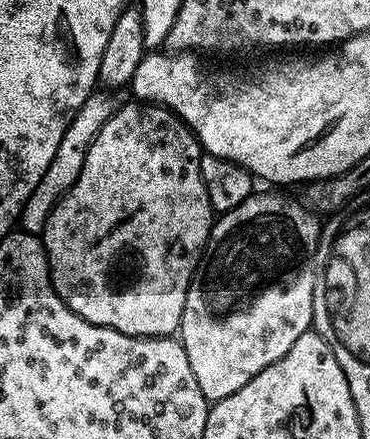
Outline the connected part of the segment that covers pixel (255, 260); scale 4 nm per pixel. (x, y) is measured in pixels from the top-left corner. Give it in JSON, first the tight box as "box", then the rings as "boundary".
{"box":[177,192,321,403],"boundary":[[[252,192],[237,208],[214,219],[177,331],[208,403],[245,388],[257,372],[281,360],[297,336],[312,329],[321,226],[300,202],[283,194]]]}

